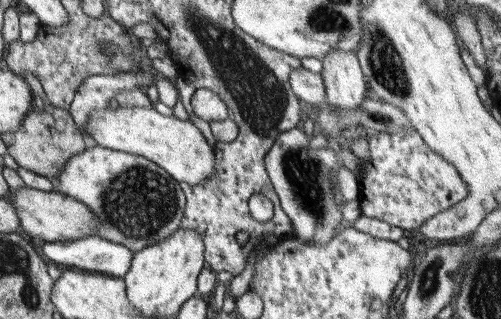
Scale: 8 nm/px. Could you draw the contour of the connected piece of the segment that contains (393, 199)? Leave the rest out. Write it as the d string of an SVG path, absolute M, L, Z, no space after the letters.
M404 128L394 134L372 133L368 135L367 140L371 158L363 162L360 178L358 178L361 189L362 216L367 215L369 218L386 221L386 223L390 223L394 227L401 227L407 232L416 231L431 217L448 210L468 195L468 186L464 184L456 167L438 156L436 152L432 152L416 129Z

